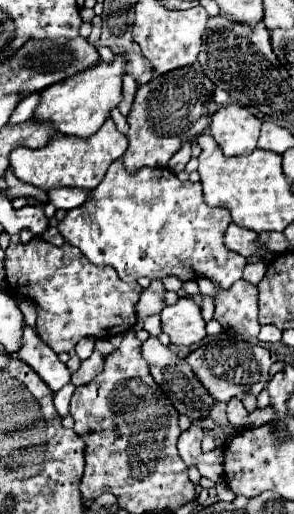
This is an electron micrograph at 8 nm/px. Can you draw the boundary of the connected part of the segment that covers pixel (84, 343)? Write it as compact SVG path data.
M91 337L81 339L81 341L77 343L77 347L75 347L75 351L77 351L79 359L87 359L87 357L91 357L93 349L95 349L95 339L91 339Z

